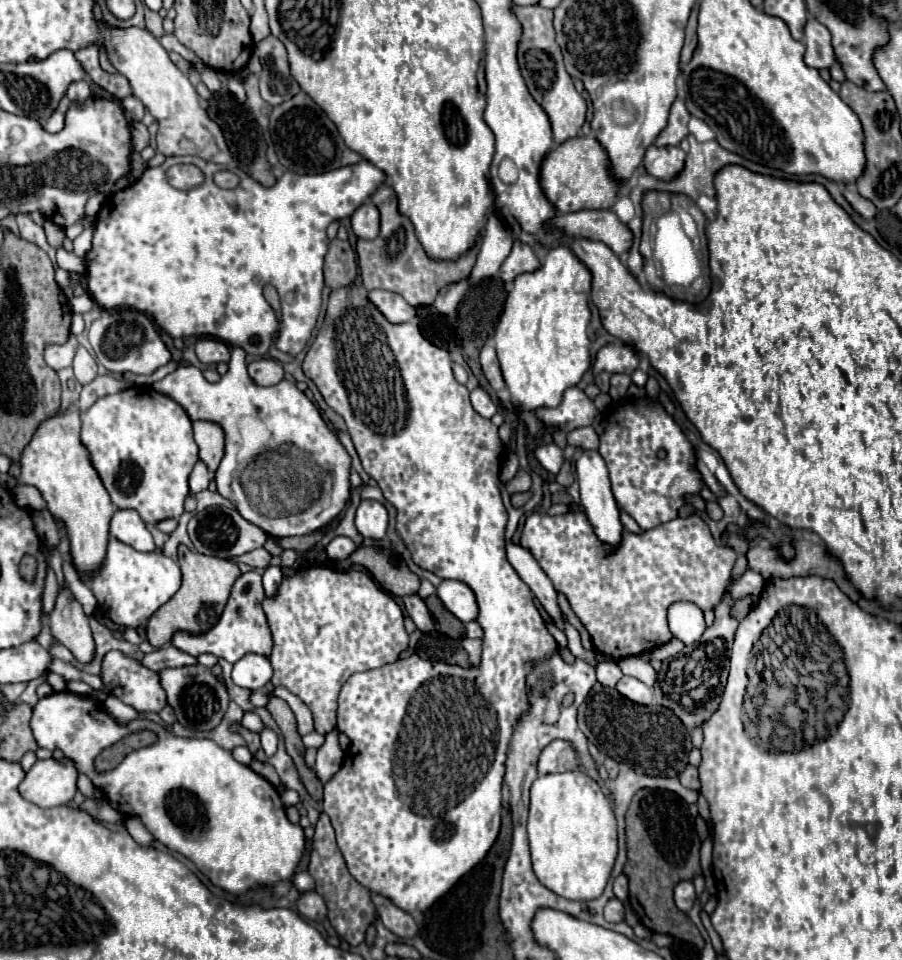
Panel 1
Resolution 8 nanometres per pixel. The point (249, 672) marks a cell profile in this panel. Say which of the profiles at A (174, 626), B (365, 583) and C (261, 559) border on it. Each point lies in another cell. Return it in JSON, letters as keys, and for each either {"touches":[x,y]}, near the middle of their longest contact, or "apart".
{"A":"apart","B":{"touches":[272,669]},"C":"apart"}

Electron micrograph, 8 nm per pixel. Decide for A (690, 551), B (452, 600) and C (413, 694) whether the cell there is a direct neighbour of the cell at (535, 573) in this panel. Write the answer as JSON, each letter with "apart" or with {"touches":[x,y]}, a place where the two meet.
{"A":{"touches":[540,566]},"B":"apart","C":{"touches":[516,571]}}

